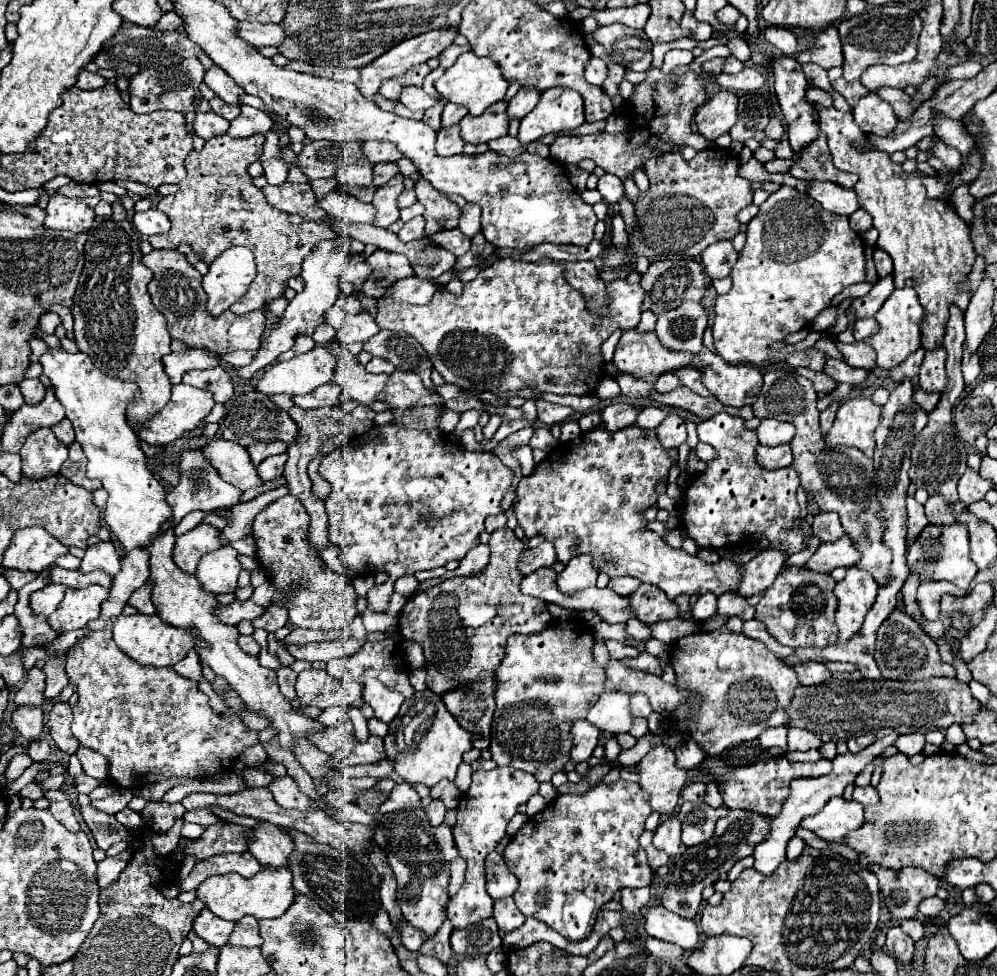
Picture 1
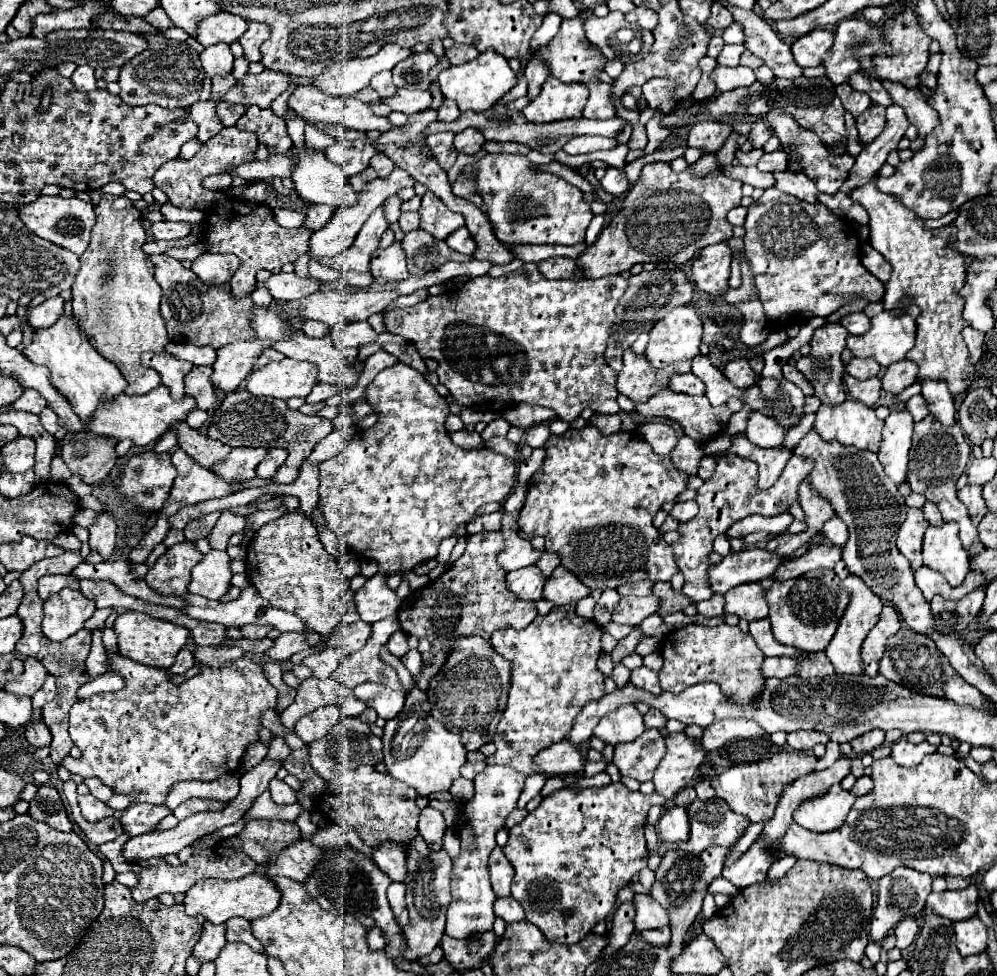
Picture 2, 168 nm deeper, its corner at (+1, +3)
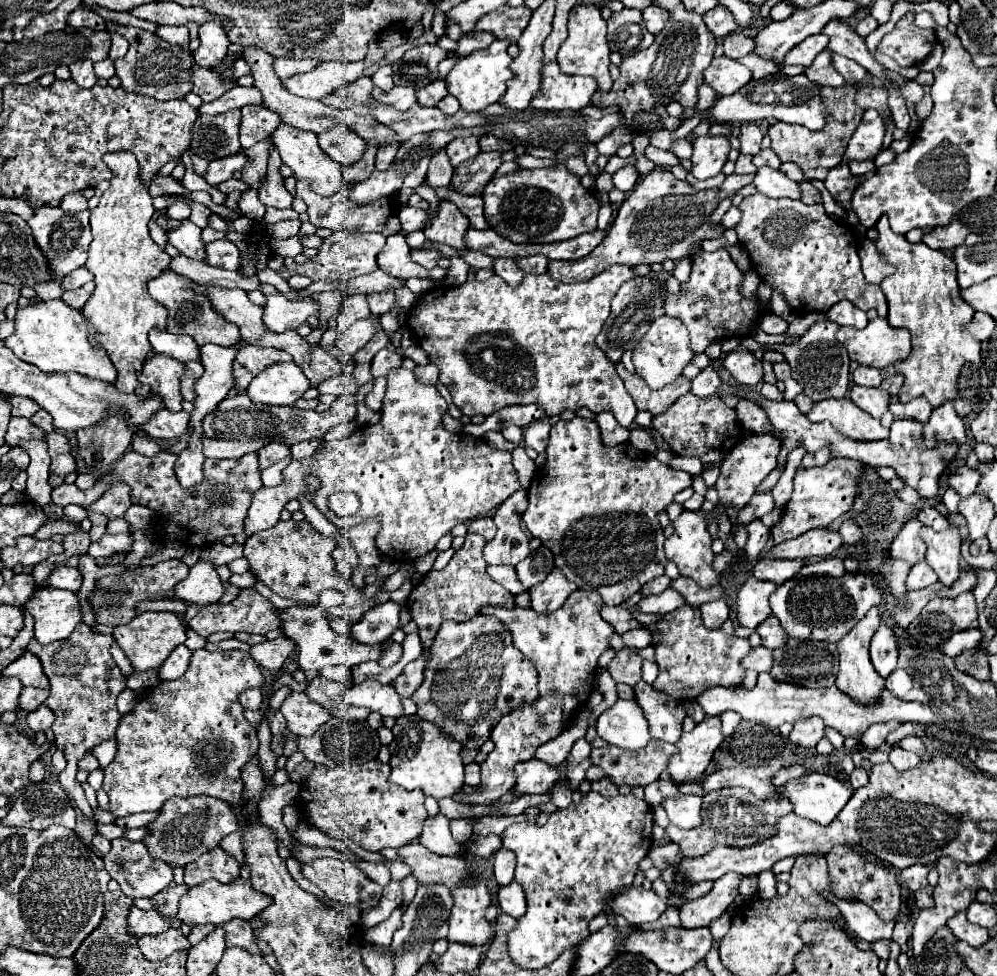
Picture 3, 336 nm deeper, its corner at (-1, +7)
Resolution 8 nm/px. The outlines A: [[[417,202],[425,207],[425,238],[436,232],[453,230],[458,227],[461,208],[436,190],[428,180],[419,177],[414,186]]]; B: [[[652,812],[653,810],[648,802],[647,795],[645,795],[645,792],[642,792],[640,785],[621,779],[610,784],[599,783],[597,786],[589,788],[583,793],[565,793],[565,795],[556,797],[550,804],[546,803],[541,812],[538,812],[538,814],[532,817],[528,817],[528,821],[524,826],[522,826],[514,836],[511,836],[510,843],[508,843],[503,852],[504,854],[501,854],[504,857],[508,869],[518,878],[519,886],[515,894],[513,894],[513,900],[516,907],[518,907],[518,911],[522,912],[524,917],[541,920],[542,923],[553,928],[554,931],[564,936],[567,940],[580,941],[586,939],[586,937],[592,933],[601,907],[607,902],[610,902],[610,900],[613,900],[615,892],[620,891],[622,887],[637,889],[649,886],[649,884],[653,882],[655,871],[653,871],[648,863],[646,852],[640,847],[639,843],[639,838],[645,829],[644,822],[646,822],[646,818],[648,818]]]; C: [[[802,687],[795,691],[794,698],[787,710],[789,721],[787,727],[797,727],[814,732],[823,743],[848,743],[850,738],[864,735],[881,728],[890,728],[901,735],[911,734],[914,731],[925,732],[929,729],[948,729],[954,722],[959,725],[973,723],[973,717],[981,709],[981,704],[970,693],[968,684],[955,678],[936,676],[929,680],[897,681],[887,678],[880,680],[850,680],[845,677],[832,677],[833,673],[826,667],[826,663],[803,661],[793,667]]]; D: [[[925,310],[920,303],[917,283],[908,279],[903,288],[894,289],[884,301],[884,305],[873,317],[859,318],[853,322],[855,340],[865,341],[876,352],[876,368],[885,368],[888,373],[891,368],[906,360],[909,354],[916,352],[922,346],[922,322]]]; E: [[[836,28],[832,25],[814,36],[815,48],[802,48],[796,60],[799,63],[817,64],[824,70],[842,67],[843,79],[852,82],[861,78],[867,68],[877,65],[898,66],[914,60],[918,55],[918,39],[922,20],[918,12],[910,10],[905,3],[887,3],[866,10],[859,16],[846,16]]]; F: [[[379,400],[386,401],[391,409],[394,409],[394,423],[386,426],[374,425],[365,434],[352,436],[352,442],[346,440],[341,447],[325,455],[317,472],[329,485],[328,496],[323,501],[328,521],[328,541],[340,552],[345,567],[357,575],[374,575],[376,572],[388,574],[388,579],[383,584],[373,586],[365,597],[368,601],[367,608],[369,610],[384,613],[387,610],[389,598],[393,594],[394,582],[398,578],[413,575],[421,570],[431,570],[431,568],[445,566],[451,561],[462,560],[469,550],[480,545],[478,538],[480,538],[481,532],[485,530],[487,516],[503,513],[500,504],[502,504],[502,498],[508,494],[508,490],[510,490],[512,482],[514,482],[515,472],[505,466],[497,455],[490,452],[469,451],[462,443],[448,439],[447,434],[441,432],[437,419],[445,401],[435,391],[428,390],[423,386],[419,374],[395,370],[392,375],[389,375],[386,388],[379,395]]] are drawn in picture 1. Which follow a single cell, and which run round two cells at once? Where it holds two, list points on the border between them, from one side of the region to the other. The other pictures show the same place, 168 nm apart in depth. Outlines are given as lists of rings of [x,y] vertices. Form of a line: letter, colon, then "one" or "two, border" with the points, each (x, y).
A: one
B: one
C: two, border (831, 676), (824, 683), (813, 686), (803, 685)
D: two, border (873, 316), (878, 324), (878, 328), (875, 333), (869, 335), (865, 340)
E: two, border (837, 28), (842, 48), (842, 66)
F: one

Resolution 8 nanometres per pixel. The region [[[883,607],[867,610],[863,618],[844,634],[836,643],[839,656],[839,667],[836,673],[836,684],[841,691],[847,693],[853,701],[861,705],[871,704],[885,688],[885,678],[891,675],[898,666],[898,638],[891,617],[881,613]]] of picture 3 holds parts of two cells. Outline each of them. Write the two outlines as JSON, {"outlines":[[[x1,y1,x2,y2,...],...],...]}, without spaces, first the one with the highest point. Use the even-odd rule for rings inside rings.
{"outlines":[[[875,607,867,610,863,618,844,634,843,638,836,643,836,649,839,656,839,667,836,673,836,684,841,691,847,693,853,701,859,702,861,705,871,704,881,694,881,690,885,688,885,678,875,672,870,658,870,641,875,634,879,624,882,623,884,612,883,607]],[[885,614,870,641,870,658,875,672,883,678,889,677,898,666,898,638,891,617]]]}

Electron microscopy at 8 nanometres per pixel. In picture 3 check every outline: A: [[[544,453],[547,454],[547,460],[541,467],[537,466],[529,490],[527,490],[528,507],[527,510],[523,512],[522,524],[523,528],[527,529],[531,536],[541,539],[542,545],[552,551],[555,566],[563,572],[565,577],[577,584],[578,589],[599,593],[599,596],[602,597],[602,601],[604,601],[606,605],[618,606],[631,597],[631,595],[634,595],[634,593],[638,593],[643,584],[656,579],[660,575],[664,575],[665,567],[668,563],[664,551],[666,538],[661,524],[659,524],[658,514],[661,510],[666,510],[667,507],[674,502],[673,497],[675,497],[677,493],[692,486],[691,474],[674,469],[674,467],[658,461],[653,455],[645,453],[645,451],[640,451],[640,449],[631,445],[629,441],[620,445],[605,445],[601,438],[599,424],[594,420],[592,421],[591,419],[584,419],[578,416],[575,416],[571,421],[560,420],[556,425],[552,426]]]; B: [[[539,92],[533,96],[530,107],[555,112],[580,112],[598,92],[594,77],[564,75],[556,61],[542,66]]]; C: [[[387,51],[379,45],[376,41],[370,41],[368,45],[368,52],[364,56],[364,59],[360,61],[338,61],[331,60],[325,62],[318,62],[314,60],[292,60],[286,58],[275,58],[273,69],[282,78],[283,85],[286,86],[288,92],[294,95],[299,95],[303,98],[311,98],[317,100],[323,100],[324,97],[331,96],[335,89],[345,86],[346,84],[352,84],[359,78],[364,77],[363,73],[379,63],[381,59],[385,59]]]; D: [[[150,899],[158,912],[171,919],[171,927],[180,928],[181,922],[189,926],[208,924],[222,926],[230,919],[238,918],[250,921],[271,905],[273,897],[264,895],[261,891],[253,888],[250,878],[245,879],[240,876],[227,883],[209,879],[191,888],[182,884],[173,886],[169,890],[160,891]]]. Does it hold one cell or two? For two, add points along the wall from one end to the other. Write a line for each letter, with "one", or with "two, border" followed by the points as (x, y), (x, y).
A: one
B: one
C: two, border (318, 62), (310, 70), (293, 74), (289, 78), (282, 80)
D: two, border (188, 888), (178, 899), (175, 917), (180, 922)

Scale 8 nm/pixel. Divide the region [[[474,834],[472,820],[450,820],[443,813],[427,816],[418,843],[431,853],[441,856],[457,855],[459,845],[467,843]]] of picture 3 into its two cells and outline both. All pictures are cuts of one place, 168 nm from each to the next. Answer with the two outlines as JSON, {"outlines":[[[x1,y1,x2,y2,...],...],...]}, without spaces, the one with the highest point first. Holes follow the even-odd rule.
{"outlines":[[[443,813,427,816,418,843,429,849,431,853,441,856,457,855,460,846,452,837,450,830,451,820]],[[451,820,450,830,453,839,458,845,464,845,474,834,474,826,472,820]]]}

